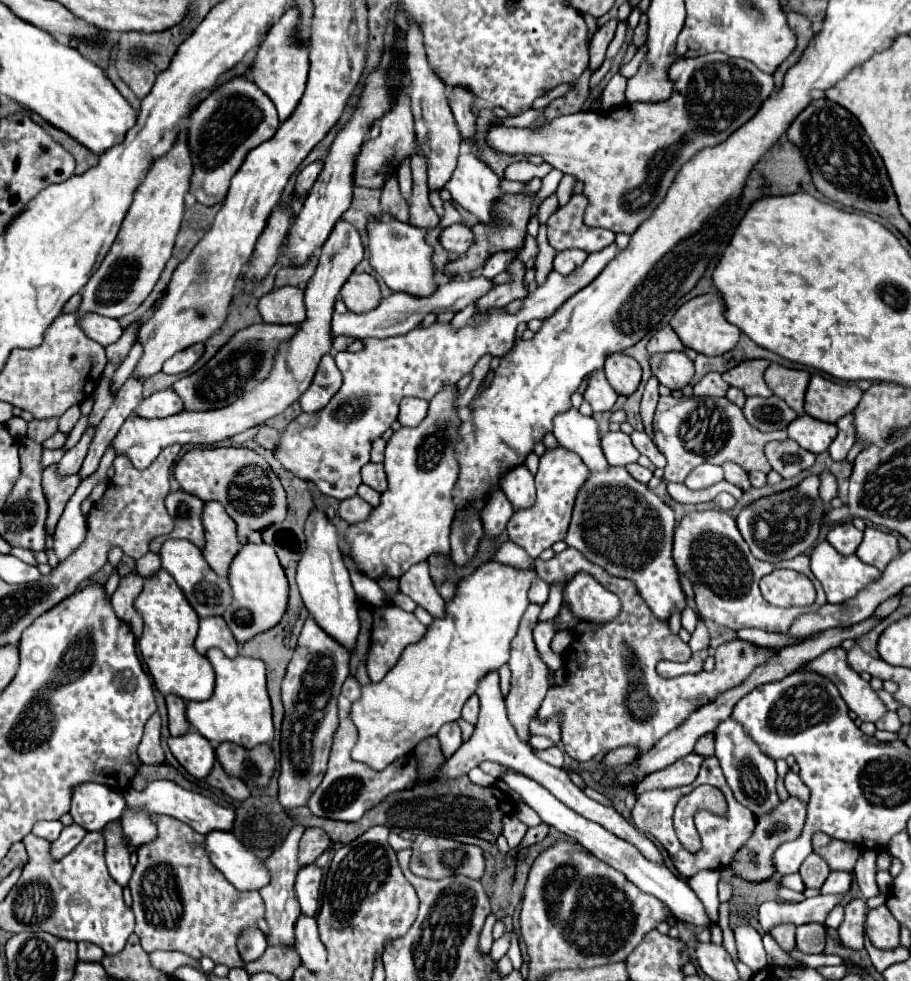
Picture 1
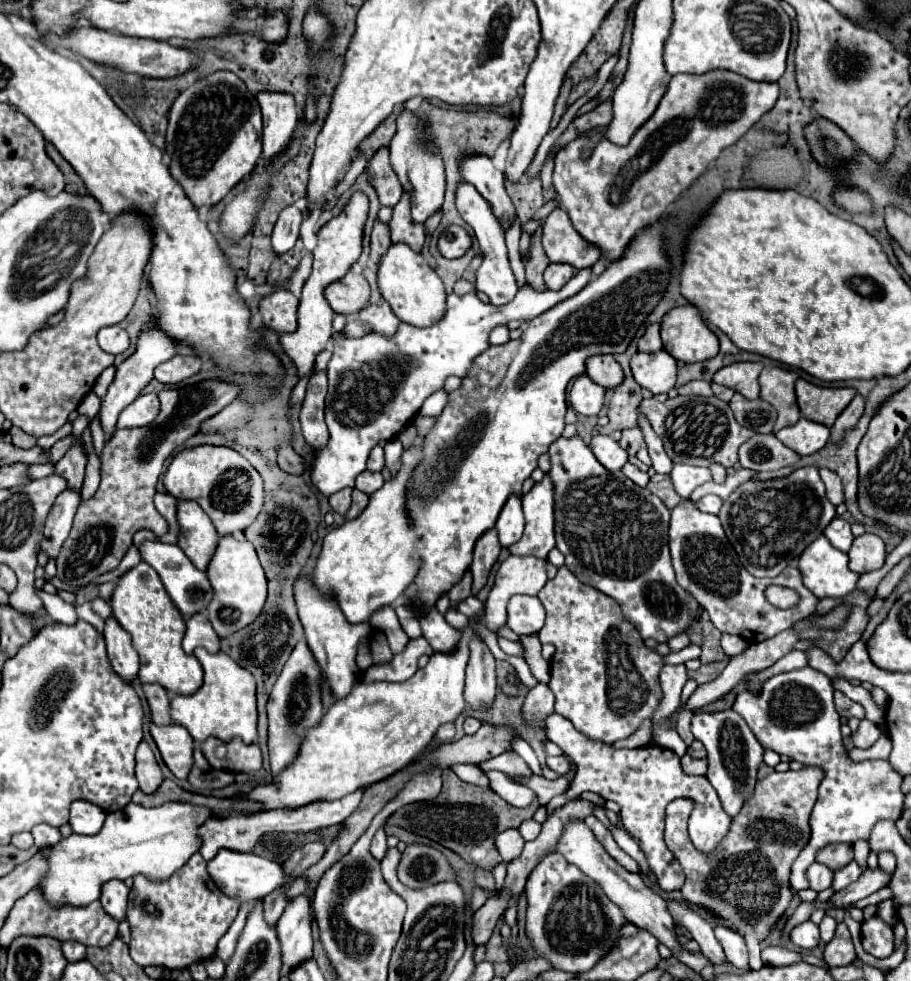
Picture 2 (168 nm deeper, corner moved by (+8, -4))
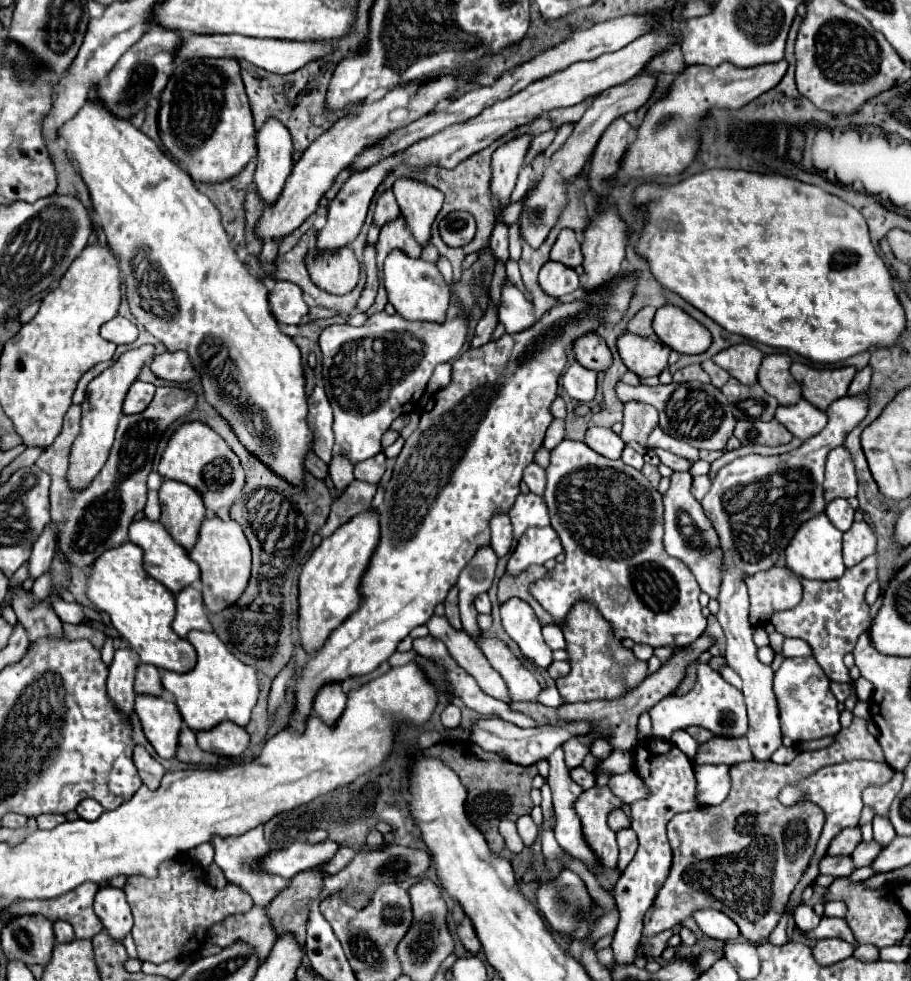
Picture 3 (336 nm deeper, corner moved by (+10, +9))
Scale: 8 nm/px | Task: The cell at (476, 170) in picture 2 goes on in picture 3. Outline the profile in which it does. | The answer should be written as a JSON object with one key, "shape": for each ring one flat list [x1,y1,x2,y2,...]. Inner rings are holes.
{"shape":[[497,223,493,233,491,233,491,253,497,261,501,263,507,263,509,259,509,241,507,241,507,227,503,223]]}

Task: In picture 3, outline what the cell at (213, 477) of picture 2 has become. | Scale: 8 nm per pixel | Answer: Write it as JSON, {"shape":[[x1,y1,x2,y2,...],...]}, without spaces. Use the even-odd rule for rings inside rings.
{"shape":[[199,421,183,423,179,429,173,431,161,455,157,471,165,479,175,479,193,487,201,495,207,511,211,513,219,509,229,509,229,505,233,505,233,501,237,499,237,493,241,493,241,485,245,485,243,467,237,455,211,427]]}

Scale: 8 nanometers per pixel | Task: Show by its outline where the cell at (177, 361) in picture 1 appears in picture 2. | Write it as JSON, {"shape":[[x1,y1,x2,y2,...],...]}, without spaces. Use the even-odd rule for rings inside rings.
{"shape":[[175,356,155,368,155,378,163,384,177,384,201,370,199,356]]}

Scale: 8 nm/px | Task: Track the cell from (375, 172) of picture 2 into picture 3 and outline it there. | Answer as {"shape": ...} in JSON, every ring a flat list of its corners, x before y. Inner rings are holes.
{"shape":[[387,191,383,193,379,199,377,199,377,207,375,207,375,219,373,223,381,229,385,223,393,221,399,217,399,205,395,201,395,195,393,191]]}

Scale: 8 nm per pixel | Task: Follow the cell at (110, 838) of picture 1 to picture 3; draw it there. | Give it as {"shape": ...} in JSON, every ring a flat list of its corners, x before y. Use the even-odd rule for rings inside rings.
{"shape":[[101,887,95,895,95,915,113,941,123,941,131,933,133,917,121,889]]}

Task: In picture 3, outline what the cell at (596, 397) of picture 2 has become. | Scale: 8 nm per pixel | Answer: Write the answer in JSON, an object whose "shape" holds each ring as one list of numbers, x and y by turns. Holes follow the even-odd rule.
{"shape":[[571,363,563,373,563,389,579,403,589,403,595,397,597,373,583,369,579,363]]}

